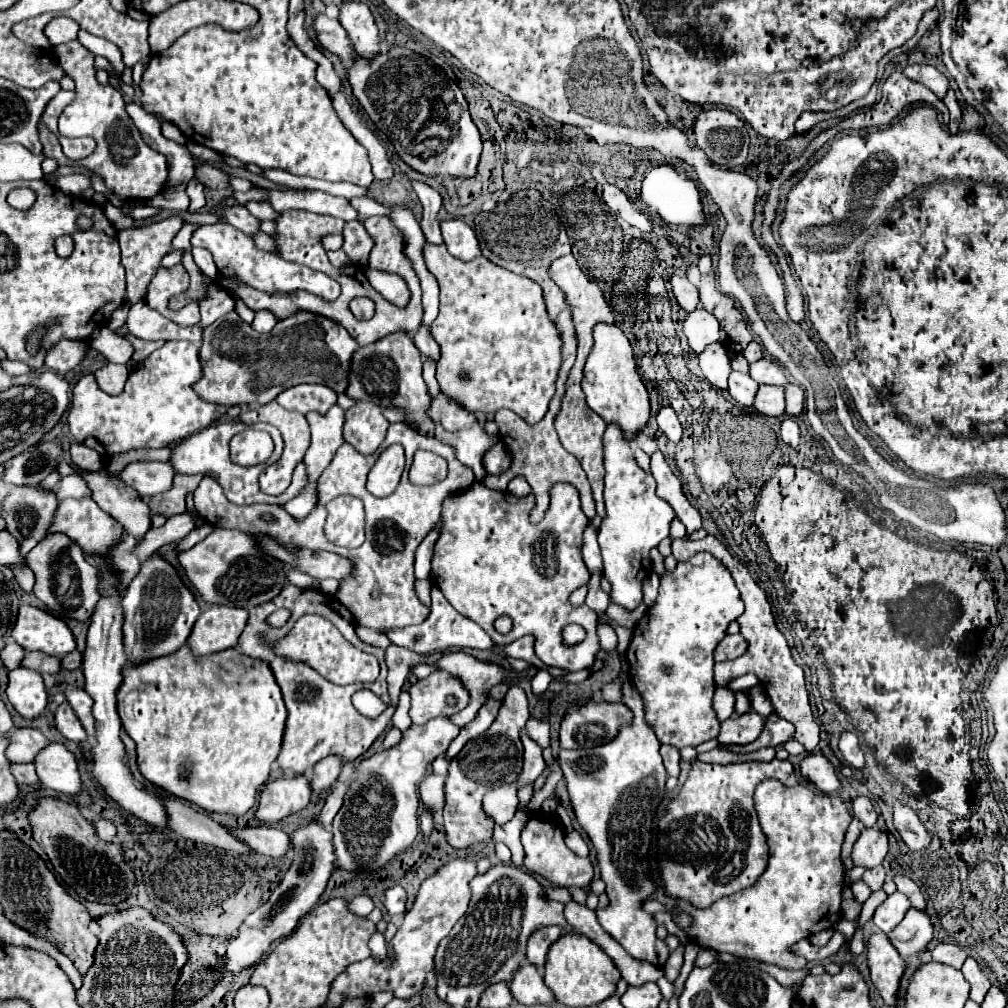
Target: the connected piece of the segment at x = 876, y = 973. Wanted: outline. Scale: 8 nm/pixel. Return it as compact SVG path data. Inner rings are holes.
M883 932L871 934L871 938L867 940L867 962L871 970L871 982L879 990L881 998L889 1006L893 1006L899 980L905 970L905 960L893 948L887 934Z

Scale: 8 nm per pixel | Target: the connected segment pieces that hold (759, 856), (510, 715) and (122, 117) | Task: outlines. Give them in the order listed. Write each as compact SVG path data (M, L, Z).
M775 758L771 762L741 762L729 766L705 764L699 760L693 762L687 782L683 784L681 792L667 804L667 814L659 820L659 870L663 888L669 896L683 898L695 904L695 908L703 910L719 898L755 884L755 880L767 868L767 844L757 822L757 812L753 808L753 788L763 778L771 776L789 788L795 788L799 784L789 760Z
M511 686L495 722L477 738L469 740L463 750L451 760L445 780L445 832L447 842L455 850L467 850L475 844L489 842L493 834L493 820L483 810L483 796L487 790L503 784L513 784L523 764L523 744L519 740L525 722L529 720L527 694L521 686Z
M67 42L59 44L55 50L57 64L75 80L75 92L77 98L65 108L65 112L59 118L59 132L69 138L77 136L91 136L97 142L97 148L93 154L89 154L83 160L71 162L65 158L57 136L41 122L39 124L39 140L43 144L43 156L57 160L59 166L63 164L77 164L81 168L87 168L89 172L103 178L103 184L107 190L121 198L129 200L147 200L163 190L163 184L167 180L167 162L161 152L155 152L143 136L139 136L139 130L135 124L131 124L131 116L127 116L123 94L113 88L111 84L99 84L95 78L95 66L93 66L93 54L79 42Z

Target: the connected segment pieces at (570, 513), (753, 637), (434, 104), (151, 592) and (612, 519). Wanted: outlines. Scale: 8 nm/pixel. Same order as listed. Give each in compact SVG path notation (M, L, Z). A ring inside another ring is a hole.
M475 482L471 490L465 490L463 494L457 492L445 498L441 512L443 526L439 540L435 542L431 580L435 580L439 590L445 594L445 598L459 614L479 624L499 646L511 644L513 640L525 634L535 634L535 654L541 658L541 662L569 672L577 672L589 668L595 662L595 652L599 650L595 634L597 618L577 618L577 608L569 604L569 594L587 584L589 580L589 570L583 562L581 548L583 532L591 524L591 520L583 516L579 492L571 484L555 484L555 488L551 488L551 504L545 512L545 518L539 524L529 524L529 512L533 506L533 492L519 498L509 492L489 490L481 482ZM501 614L507 614L513 620L513 628L505 636L495 632L493 628L495 618ZM569 622L581 624L587 630L587 638L575 646L565 646L561 642L561 628Z
M705 536L703 540L697 540L697 542L693 542L693 540L673 540L673 556L675 556L677 562L683 562L683 560L687 560L687 558L699 554L699 552L711 552L731 572L737 588L741 590L741 598L745 602L745 612L737 618L737 624L741 628L741 636L747 640L747 652L743 656L735 658L733 662L715 663L714 680L717 682L717 686L725 686L725 682L729 682L737 676L743 676L747 672L755 674L759 678L759 682L765 684L763 686L765 694L769 696L775 712L781 718L795 724L795 736L793 738L799 744L803 744L807 752L811 752L819 744L819 724L813 720L813 714L811 714L803 670L793 662L787 640L783 638L783 634L775 626L775 620L773 620L773 614L771 614L771 604L769 604L765 592L753 582L753 578L749 576L749 570L739 560L735 560L727 552L723 542L717 540L715 536Z
M395 46L387 54L381 52L371 60L363 60L363 56L355 54L353 66L347 68L347 80L353 88L355 98L365 108L373 124L389 136L397 154L405 164L419 170L421 174L451 174L451 176L475 176L475 168L481 154L481 136L477 126L473 124L467 108L467 100L461 94L459 86L447 78L447 74L437 68L429 58L415 54L407 48Z
M153 554L141 566L141 572L127 586L121 604L125 616L123 644L131 664L143 664L153 658L177 652L187 642L191 628L201 612L197 600L177 574L177 570L167 564L159 554Z
M607 424L603 434L605 448L605 518L599 526L599 546L603 554L603 576L611 582L611 600L629 610L641 604L641 584L651 574L649 552L669 536L669 524L675 518L673 508L657 496L655 478L641 470L633 456L633 442L615 424Z

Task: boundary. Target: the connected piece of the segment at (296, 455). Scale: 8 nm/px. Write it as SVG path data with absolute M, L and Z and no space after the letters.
M269 402L257 410L249 410L241 414L241 422L251 426L257 422L267 422L279 428L285 440L285 452L279 462L271 464L269 468L295 468L301 462L310 445L310 429L306 417L299 412L289 412L281 408L277 402Z

